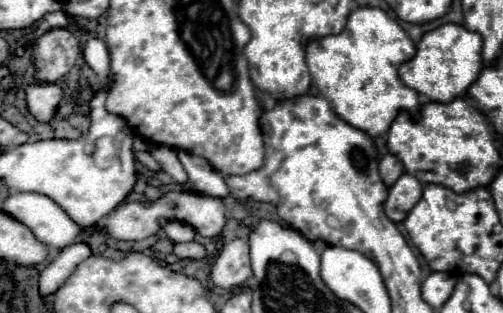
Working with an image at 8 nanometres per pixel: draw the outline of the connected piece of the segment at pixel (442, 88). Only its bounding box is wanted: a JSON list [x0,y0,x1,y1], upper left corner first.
[400,23,482,103]

